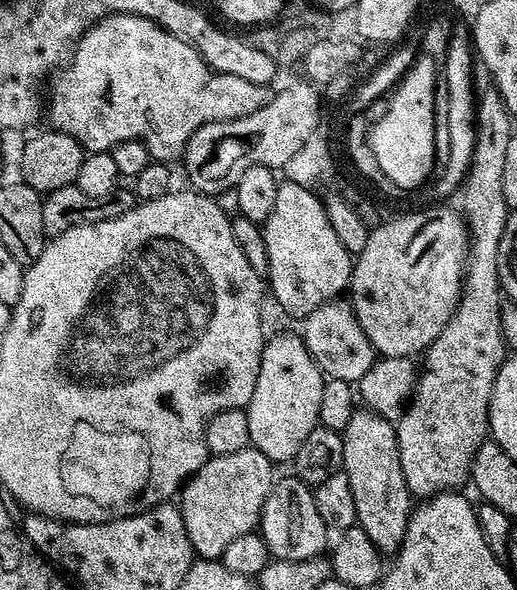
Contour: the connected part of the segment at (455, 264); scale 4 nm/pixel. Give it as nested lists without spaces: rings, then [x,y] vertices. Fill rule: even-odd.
[[[456,208],[454,209],[421,209],[418,213],[405,213],[402,217],[391,218],[390,221],[389,218],[382,220],[381,224],[370,232],[367,247],[363,247],[363,251],[356,254],[353,276],[349,279],[347,293],[351,298],[355,315],[359,319],[359,327],[363,327],[367,339],[381,357],[416,358],[418,355],[424,354],[431,342],[441,334],[443,327],[447,327],[451,315],[457,310],[457,304],[461,298],[461,284],[465,282],[465,262],[469,259],[469,226],[466,225],[464,216]]]

